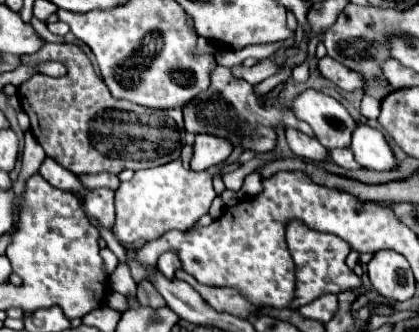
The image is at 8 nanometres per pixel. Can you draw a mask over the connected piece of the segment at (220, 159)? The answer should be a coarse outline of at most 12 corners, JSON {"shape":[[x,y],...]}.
{"shape":[[197,135],[191,169],[221,165],[233,147],[221,137]]}

